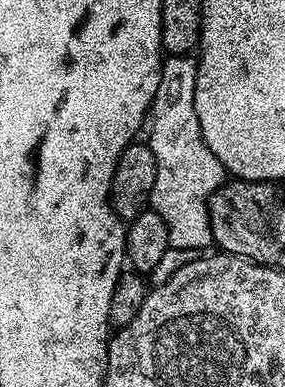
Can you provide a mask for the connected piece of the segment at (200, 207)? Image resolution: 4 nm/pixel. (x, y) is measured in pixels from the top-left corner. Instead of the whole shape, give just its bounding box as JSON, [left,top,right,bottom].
[148,55,228,254]

